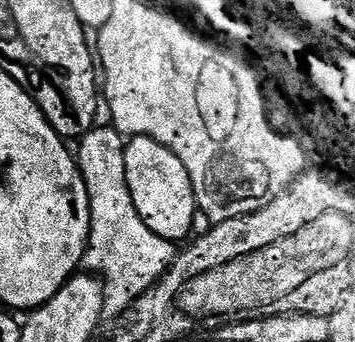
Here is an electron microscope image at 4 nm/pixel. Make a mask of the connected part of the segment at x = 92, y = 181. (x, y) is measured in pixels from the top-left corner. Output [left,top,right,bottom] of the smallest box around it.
[76,124,178,318]

